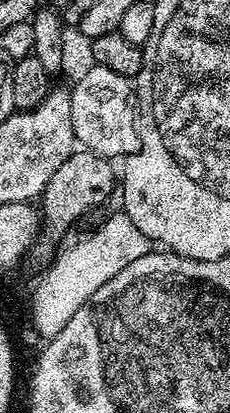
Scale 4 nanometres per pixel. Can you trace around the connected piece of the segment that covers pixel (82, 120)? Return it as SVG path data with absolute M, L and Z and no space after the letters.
M91 65L91 68L76 81L71 92L71 124L75 130L75 137L80 148L102 155L104 159L112 161L117 157L135 154L141 146L141 131L139 135L139 107L135 104L135 91L131 88L132 80L121 73L113 73L113 69Z

